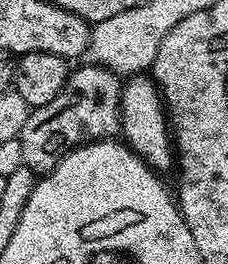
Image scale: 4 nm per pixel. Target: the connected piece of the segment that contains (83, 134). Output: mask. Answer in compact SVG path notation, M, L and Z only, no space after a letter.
M83 64L80 70L72 69L61 92L57 92L57 96L53 96L53 100L49 100L49 104L34 107L29 120L25 120L25 128L21 128L17 139L19 154L23 157L20 158L22 165L28 166L36 176L42 176L51 173L53 168L57 168L59 161L70 150L86 146L89 142L114 139L121 130L120 97L121 78L116 71L108 70L106 66L94 64Z

